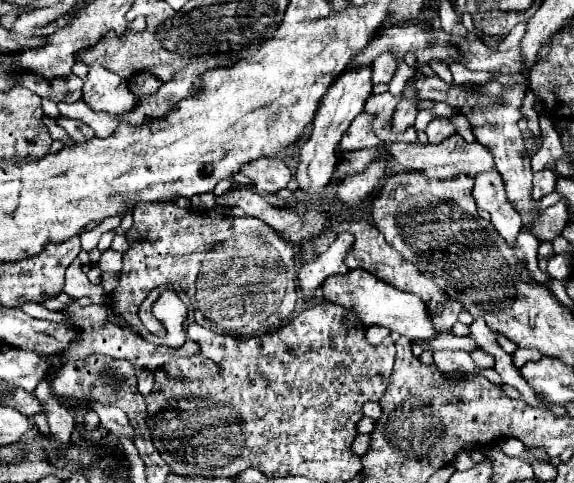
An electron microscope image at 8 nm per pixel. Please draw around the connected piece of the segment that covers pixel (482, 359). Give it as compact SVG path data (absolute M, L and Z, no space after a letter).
M478 349L478 351L474 351L472 353L472 359L474 359L474 363L478 365L478 367L482 367L482 369L488 369L488 367L494 367L494 357L490 355L490 353L486 353L486 351L482 351L482 349Z

